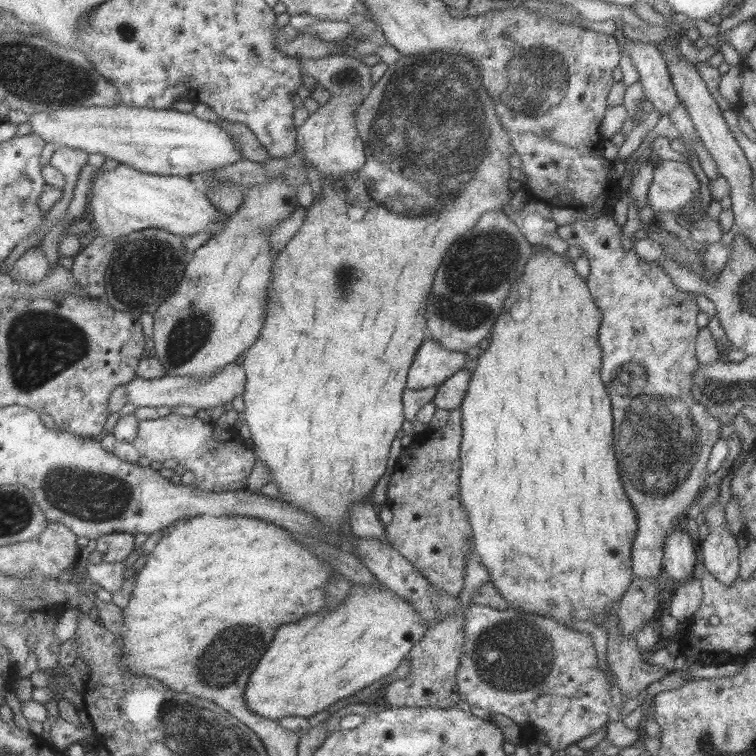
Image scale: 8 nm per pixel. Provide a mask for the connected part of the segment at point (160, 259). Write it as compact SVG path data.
M156 228L139 230L121 238L116 250L108 260L105 272L105 293L103 298L107 303L119 311L126 311L141 315L148 312L151 315L156 309L174 294L178 283L181 281L190 256L187 254L185 244L180 235L169 233L168 231Z

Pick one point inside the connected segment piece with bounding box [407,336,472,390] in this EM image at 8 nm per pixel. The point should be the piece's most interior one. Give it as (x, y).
(433, 365)

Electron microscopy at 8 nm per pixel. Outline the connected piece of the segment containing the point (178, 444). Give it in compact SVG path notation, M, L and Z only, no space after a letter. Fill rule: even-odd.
M170 413L168 416L157 418L156 420L139 421L139 431L133 440L133 445L139 450L140 457L146 457L150 461L160 461L175 459L182 465L186 472L190 471L195 476L194 488L214 492L220 492L222 486L241 481L249 477L252 473L257 456L250 440L244 439L236 428L220 428L214 422L205 422L198 417L186 417Z

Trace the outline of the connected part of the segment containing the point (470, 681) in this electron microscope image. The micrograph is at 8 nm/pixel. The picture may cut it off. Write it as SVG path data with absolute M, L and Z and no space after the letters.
M470 604L470 607L465 608L465 643L463 653L460 657L460 666L458 667L456 684L460 693L460 698L470 704L470 706L478 706L488 710L490 714L504 714L510 720L513 720L520 726L526 728L529 725L534 726L540 734L544 734L547 740L547 745L554 751L565 750L574 742L578 742L590 734L594 734L605 726L608 722L608 714L612 710L614 702L610 695L611 684L606 678L606 674L598 667L598 656L594 647L594 639L586 631L578 631L572 627L562 624L554 618L544 618L544 616L536 616L536 614L524 614L520 609L508 607L506 610L498 610L490 606L482 606L478 604Z

